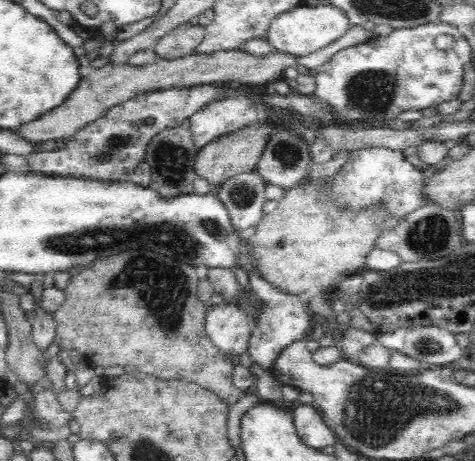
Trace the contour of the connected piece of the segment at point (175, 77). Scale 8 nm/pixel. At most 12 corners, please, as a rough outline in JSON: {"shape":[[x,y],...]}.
{"shape":[[243,49],[93,68],[62,106],[19,127],[37,144],[77,134],[146,92],[271,84],[294,54]]}

